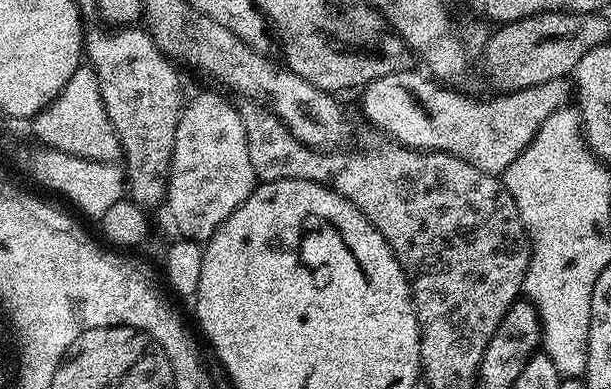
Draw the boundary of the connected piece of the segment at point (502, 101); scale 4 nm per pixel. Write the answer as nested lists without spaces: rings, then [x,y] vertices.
[[[408,68],[400,73],[389,73],[365,86],[361,90],[363,115],[382,132],[379,134],[399,145],[416,149],[419,153],[447,153],[479,169],[481,173],[491,175],[501,175],[532,143],[538,128],[545,121],[561,114],[558,112],[572,101],[572,85],[566,77],[548,79],[548,83],[536,83],[532,87],[515,89],[505,95],[494,95],[498,97],[491,101],[472,101],[460,93],[453,93],[450,90],[453,88],[443,87],[429,76],[414,72],[413,68]]]

